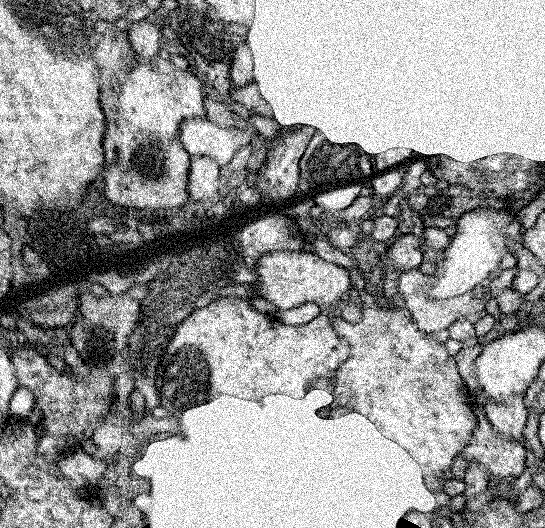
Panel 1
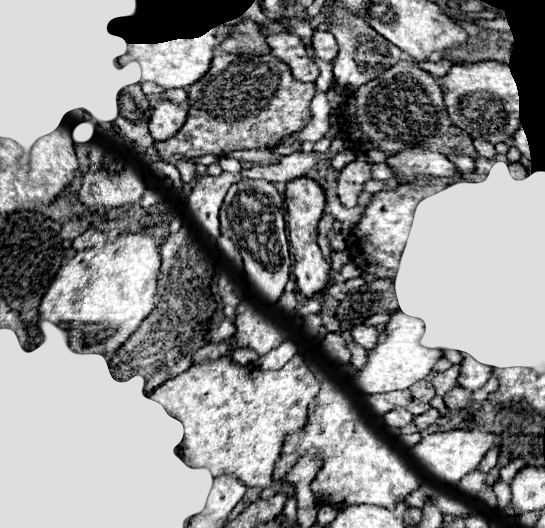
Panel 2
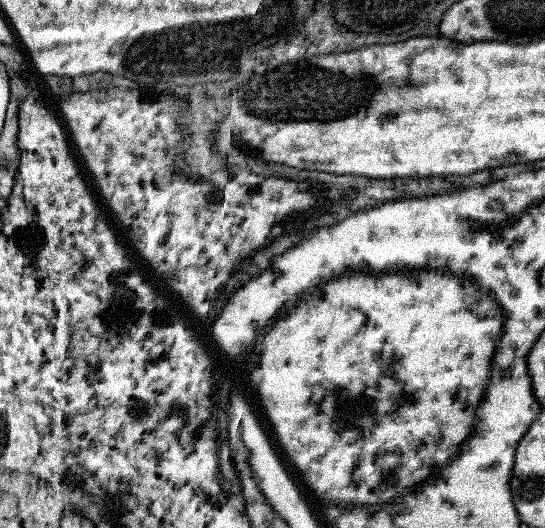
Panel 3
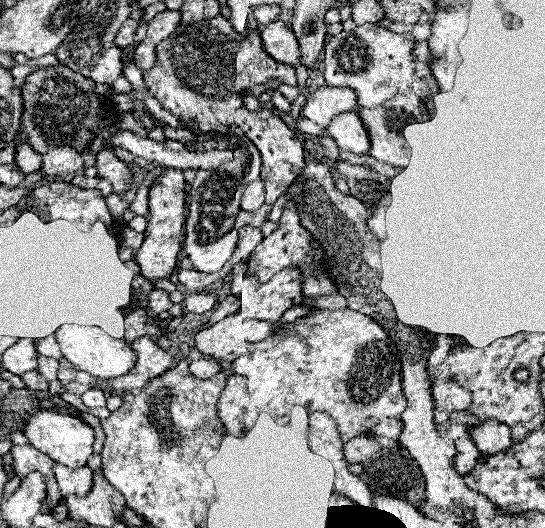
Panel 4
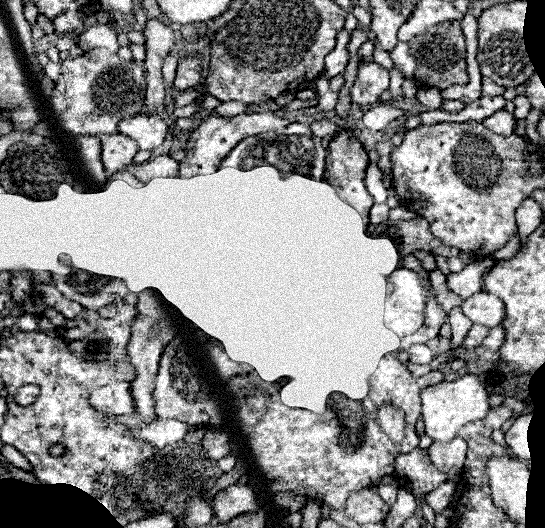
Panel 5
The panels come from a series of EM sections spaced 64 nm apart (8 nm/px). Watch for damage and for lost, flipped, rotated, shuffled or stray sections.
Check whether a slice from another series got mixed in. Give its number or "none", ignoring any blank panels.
3

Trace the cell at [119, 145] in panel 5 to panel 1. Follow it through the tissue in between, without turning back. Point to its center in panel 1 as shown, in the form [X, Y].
[203, 181]

